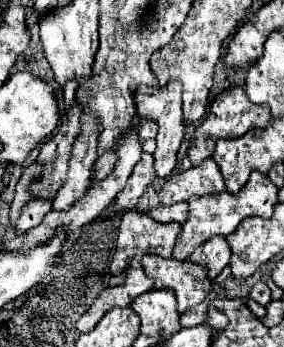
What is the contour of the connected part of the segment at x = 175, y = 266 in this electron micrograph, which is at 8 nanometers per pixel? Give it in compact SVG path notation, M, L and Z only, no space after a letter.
M147 254L141 260L145 274L155 280L155 288L171 288L177 294L179 312L183 314L191 306L197 306L211 292L211 282L207 278L207 270L191 264L179 262L175 258L161 258Z

